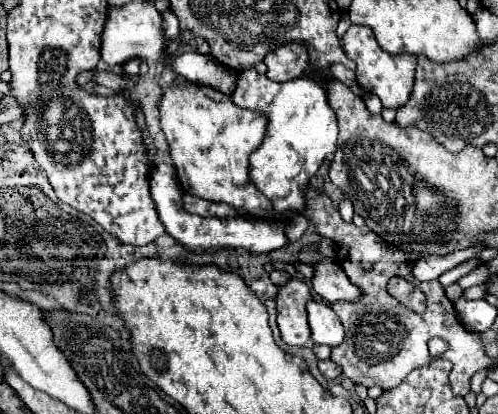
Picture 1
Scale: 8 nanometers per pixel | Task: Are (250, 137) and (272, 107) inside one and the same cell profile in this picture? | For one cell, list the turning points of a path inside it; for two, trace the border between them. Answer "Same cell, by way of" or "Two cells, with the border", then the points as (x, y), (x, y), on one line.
Two cells, with the border (230, 98), (235, 105), (243, 109), (258, 111), (258, 114), (266, 115), (266, 133), (262, 143), (250, 154), (248, 177)

